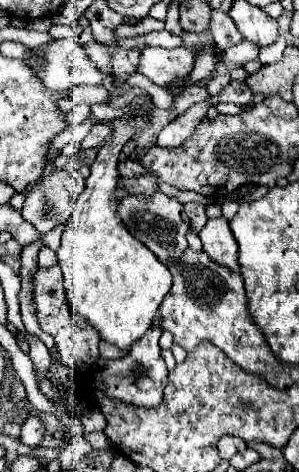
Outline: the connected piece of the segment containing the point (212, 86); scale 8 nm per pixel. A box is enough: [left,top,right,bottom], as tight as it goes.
[206,74,230,96]

